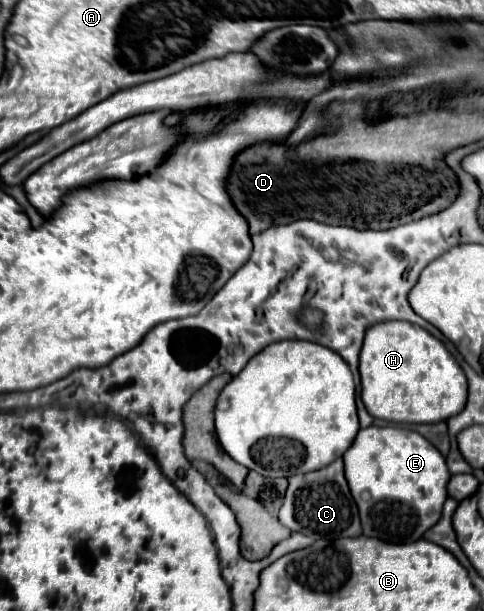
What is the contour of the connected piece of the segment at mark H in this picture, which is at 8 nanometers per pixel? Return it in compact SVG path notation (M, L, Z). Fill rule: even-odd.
M401 320L381 322L367 330L361 348L361 398L369 414L399 424L437 424L453 418L467 402L467 378L443 346L427 330Z

